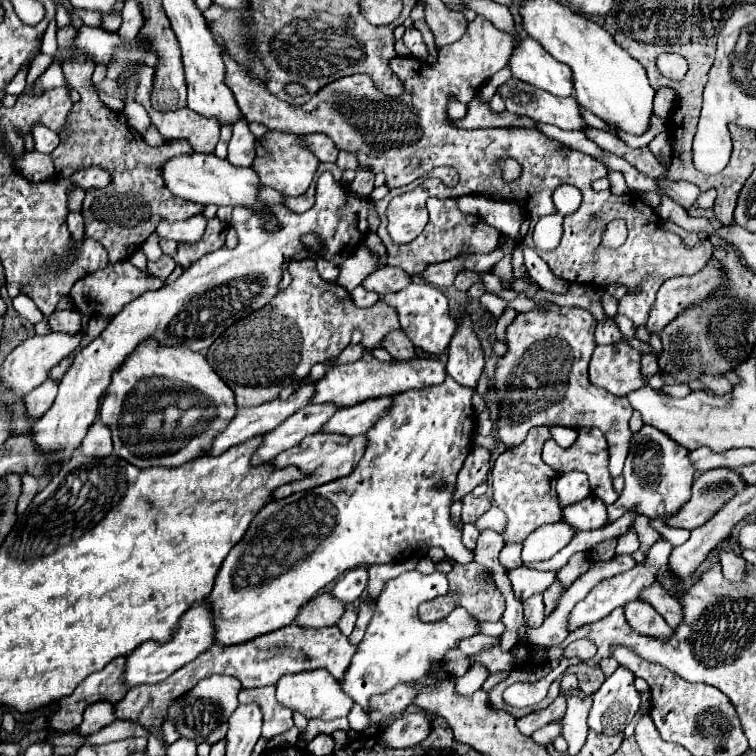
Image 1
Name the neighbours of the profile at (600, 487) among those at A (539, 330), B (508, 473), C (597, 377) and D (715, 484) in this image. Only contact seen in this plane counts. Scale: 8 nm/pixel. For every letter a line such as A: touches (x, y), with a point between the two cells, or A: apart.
A: touches (607, 444)
B: touches (542, 449)
C: apart
D: apart

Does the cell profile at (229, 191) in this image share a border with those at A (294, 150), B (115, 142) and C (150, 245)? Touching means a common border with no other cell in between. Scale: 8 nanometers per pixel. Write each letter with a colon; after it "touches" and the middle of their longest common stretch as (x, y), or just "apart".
A: touches (257, 174)
B: touches (169, 189)
C: apart

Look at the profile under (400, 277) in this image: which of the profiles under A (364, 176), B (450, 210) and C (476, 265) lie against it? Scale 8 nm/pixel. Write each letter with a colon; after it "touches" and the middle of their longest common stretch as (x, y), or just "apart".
A: apart
B: touches (400, 267)
C: apart

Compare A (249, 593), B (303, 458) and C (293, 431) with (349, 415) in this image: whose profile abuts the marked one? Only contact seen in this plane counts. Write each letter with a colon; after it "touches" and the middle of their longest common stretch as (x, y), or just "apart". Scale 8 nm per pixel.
A: touches (380, 417)
B: touches (341, 434)
C: touches (328, 419)

